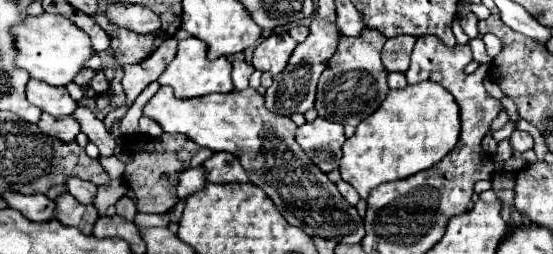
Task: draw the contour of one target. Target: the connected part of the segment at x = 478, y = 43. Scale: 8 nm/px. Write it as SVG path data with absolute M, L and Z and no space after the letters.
M474 38L469 42L470 46L475 46L475 49L472 50L473 60L478 63L490 63L492 59L488 56L485 44L482 39Z

